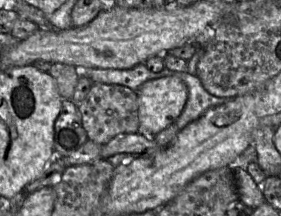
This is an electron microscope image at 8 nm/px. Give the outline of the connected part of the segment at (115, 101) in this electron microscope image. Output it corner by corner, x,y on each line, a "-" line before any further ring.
93,83
78,105
82,125
88,140
103,145
119,134
134,134
139,130
138,97
136,91
118,84

